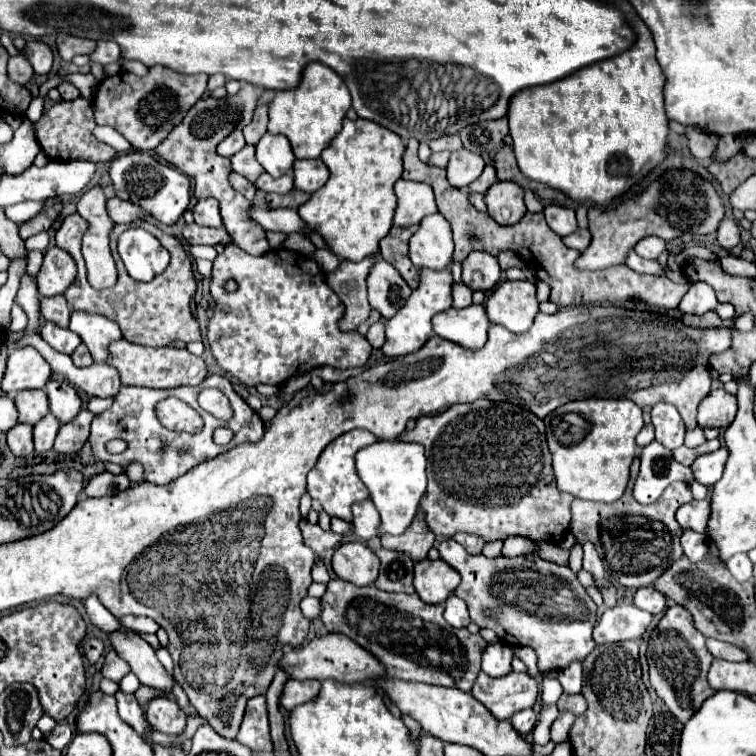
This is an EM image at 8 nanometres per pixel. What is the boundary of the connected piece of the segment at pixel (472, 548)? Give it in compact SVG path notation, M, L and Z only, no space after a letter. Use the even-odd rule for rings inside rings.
M460 533L460 535L454 535L454 539L456 539L468 553L480 553L480 545L484 545L484 541L482 541L480 537L476 537L476 535L464 535L464 533Z

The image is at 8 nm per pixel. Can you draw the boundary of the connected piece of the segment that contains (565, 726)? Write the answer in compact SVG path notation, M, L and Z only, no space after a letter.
M562 711L558 713L556 721L550 725L550 741L560 745L568 741L568 733L572 729L572 723L576 721L576 715L572 711Z

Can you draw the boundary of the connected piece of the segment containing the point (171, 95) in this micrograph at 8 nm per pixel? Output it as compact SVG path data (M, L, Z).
M156 65L146 77L118 73L106 77L94 97L94 117L98 125L114 127L138 151L156 149L166 135L186 117L190 107L204 97L208 75L180 75L168 67Z

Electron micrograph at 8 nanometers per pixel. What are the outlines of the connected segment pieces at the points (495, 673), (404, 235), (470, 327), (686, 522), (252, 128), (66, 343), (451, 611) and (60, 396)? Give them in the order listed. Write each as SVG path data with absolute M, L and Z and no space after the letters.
M494 643L488 645L482 655L482 671L490 677L504 677L512 671L512 655L514 647L508 643Z
M394 225L390 229L390 233L386 235L386 239L382 239L382 243L380 243L380 257L384 261L388 261L392 267L396 267L412 289L418 285L418 269L410 263L408 239L414 235L416 229L418 229L418 225L414 225L414 227L396 227Z
M470 305L466 309L446 309L434 315L434 333L456 345L468 349L480 349L486 343L486 331L490 319L484 305Z
M690 501L676 511L676 519L682 529L692 529L698 533L706 531L706 519L710 517L710 501Z
M258 105L256 111L254 111L254 117L252 117L252 123L248 127L244 127L244 137L246 137L246 143L250 145L256 145L258 139L266 133L266 125L268 125L268 105Z
M44 321L42 325L40 325L40 337L46 341L46 343L50 343L56 351L60 351L60 353L66 353L66 355L70 355L78 345L80 345L80 339L78 339L78 335L74 335L70 329L62 329L62 327L58 327L58 325L54 325L54 323L50 323L50 321Z
M450 595L448 601L446 601L444 619L452 627L466 627L470 623L470 617L468 617L468 611L466 611L466 603L462 603L462 599L458 599L456 595Z
M50 381L46 385L46 393L50 401L50 411L60 423L68 423L78 415L82 401L78 397L78 391L68 381Z

